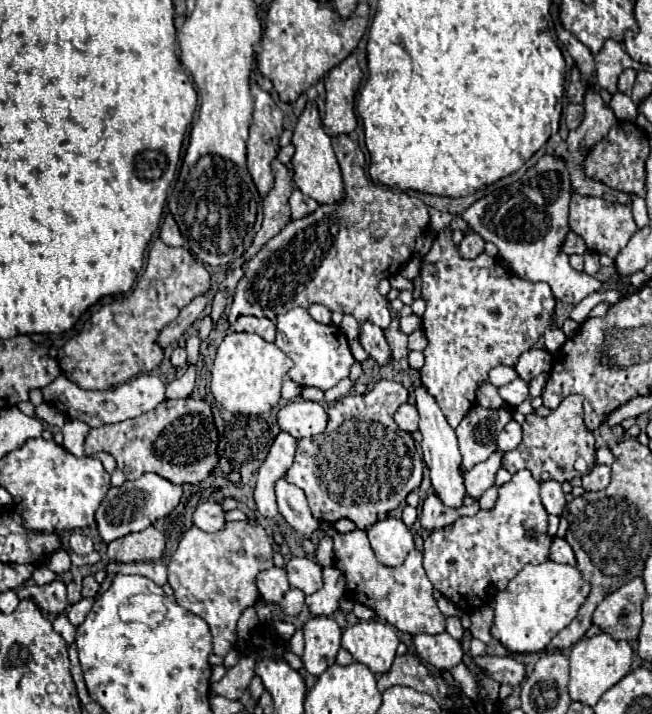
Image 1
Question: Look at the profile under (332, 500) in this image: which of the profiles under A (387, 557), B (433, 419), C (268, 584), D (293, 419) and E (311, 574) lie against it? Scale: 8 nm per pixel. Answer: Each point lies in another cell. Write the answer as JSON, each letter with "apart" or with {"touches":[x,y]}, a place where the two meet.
{"A":{"touches":[377,521]},"B":{"touches":[422,457]},"C":"apart","D":{"touches":[318,433]},"E":"apart"}

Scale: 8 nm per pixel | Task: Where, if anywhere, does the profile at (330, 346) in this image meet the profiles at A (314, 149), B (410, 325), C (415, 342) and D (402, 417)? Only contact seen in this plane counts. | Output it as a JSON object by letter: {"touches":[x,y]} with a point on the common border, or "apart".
{"A":"apart","B":"apart","C":"apart","D":"apart"}

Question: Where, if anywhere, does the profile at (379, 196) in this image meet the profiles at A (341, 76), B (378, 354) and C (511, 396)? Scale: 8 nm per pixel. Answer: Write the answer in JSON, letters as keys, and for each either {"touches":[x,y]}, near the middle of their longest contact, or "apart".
{"A":{"touches":[341,134]},"B":{"touches":[372,323]},"C":"apart"}

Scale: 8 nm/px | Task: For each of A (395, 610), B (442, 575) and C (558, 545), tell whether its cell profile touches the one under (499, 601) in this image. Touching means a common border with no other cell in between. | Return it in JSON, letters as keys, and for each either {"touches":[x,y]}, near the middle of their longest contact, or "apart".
{"A":"apart","B":{"touches":[521,569]},"C":{"touches":[561,562]}}

